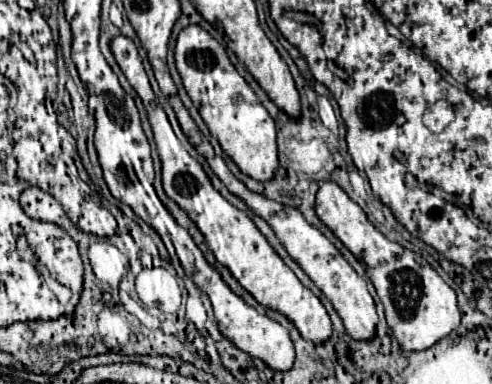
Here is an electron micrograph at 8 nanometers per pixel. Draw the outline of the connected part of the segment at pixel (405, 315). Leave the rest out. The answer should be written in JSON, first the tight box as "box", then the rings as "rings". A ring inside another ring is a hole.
{"box":[316,181,460,351],"rings":[[[324,181],[316,193],[316,215],[320,217],[320,221],[344,243],[344,247],[364,265],[366,275],[370,277],[370,281],[376,287],[376,293],[384,305],[386,311],[386,321],[388,327],[392,331],[392,335],[396,337],[396,341],[400,343],[400,347],[404,351],[420,351],[420,349],[428,349],[432,347],[436,341],[440,341],[442,337],[450,335],[458,325],[460,325],[460,309],[456,305],[456,293],[450,285],[446,285],[446,281],[428,265],[426,259],[422,259],[420,255],[404,249],[398,243],[388,241],[366,217],[366,213],[360,209],[358,203],[354,203],[336,183],[332,181]]]}

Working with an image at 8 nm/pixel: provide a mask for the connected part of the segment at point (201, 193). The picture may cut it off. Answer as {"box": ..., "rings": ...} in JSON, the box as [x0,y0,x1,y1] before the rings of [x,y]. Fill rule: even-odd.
{"box":[112,35,332,345],"rings":[[[120,35],[112,41],[112,53],[116,63],[120,65],[120,69],[124,71],[128,83],[134,87],[134,91],[138,93],[138,97],[142,99],[146,111],[148,111],[148,119],[154,131],[154,141],[160,153],[160,161],[162,161],[162,185],[166,195],[178,203],[178,207],[182,211],[188,213],[188,217],[196,223],[196,227],[200,229],[200,233],[206,239],[208,249],[214,253],[216,261],[222,263],[224,267],[230,269],[230,273],[236,277],[236,281],[250,293],[254,295],[254,299],[268,309],[274,309],[278,313],[282,313],[284,317],[288,317],[296,329],[302,333],[304,339],[320,345],[324,341],[330,339],[332,335],[332,323],[330,317],[324,309],[324,305],[320,303],[318,297],[314,297],[300,281],[298,277],[284,265],[284,261],[276,255],[276,251],[268,245],[266,237],[258,231],[258,227],[248,219],[246,213],[238,211],[234,205],[230,205],[210,183],[210,179],[206,177],[202,165],[192,159],[188,155],[188,151],[180,145],[178,137],[172,131],[172,125],[168,123],[168,117],[164,113],[164,109],[160,107],[160,103],[156,101],[156,95],[148,83],[148,75],[142,67],[142,59],[138,55],[136,45]]]}

